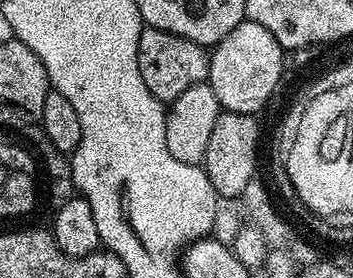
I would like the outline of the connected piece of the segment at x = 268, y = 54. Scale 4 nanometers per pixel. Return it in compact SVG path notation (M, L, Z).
M243 19L224 39L213 46L210 53L208 83L219 106L227 113L261 114L261 109L278 89L284 71L284 50L260 23Z

